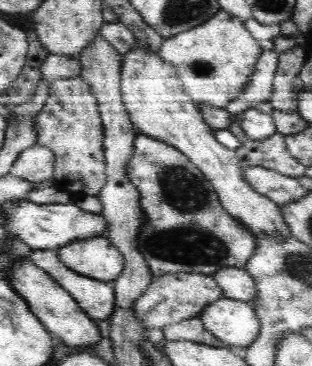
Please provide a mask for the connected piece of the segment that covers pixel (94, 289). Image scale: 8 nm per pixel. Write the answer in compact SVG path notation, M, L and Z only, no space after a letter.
M32 249L28 259L68 291L91 319L112 319L116 307L114 282L100 282L76 273L60 261L57 250Z

